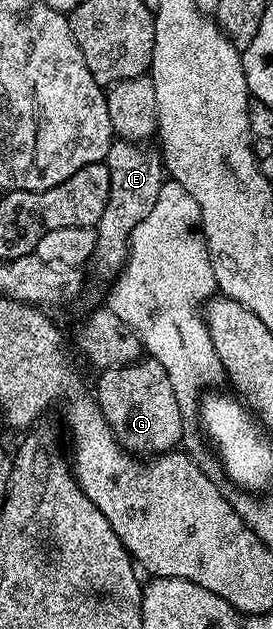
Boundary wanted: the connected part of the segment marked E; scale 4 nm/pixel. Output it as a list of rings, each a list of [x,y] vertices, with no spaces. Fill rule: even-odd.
[[[115,139],[111,144],[104,163],[108,166],[110,189],[108,190],[108,206],[104,206],[104,214],[97,224],[98,241],[92,257],[92,269],[98,276],[113,277],[121,271],[126,263],[130,245],[130,235],[148,214],[152,214],[152,206],[162,196],[164,183],[164,165],[162,157],[142,142]]]

